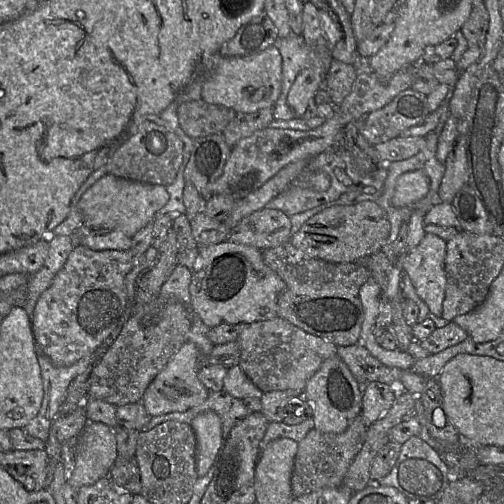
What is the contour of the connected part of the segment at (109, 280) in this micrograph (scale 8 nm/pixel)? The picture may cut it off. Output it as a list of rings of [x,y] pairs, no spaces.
[[[77,245],[52,284],[39,297],[32,317],[32,331],[37,346],[58,367],[70,366],[93,353],[118,326],[127,307],[125,277],[136,264],[136,256],[129,250],[96,251]]]

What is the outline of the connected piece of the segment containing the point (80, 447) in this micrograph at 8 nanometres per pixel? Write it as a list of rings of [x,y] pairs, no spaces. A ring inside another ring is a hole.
[[[88,422],[76,441],[75,466],[68,482],[76,489],[110,475],[118,459],[115,430],[103,423]]]

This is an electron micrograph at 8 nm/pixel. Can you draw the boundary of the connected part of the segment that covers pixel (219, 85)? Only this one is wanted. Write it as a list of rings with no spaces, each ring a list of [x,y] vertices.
[[[274,46],[245,57],[222,57],[212,77],[204,81],[202,99],[214,105],[233,109],[236,113],[253,113],[263,108],[273,107],[281,94],[282,56]]]

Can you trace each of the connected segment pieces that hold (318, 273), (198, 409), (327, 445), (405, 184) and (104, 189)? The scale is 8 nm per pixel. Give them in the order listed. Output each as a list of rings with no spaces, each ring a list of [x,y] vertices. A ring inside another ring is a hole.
[[[289,241],[261,251],[264,263],[285,283],[285,288],[277,300],[280,318],[307,333],[332,342],[337,347],[360,342],[364,312],[359,291],[361,286],[372,278],[364,263],[331,263],[313,258]]]
[[[223,390],[217,392],[211,391],[203,403],[184,412],[171,412],[151,417],[144,430],[151,430],[157,425],[167,421],[178,421],[190,424],[197,415],[206,411],[214,411],[220,417],[223,444],[235,423],[251,413],[241,399],[235,398]]]
[[[358,415],[341,433],[325,433],[311,429],[298,442],[291,475],[291,491],[294,498],[324,488],[336,488],[343,485],[344,477],[366,439],[368,427],[362,415]]]
[[[423,170],[405,172],[397,180],[392,205],[396,208],[409,207],[425,198],[429,187],[429,178]]]
[[[106,174],[81,196],[78,209],[85,226],[93,230],[118,230],[132,238],[141,228],[154,221],[156,213],[168,200],[169,194],[163,185],[147,184]]]

